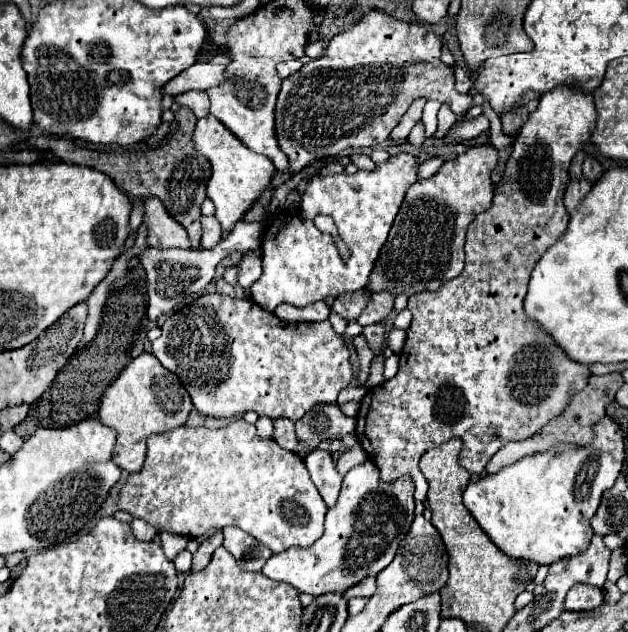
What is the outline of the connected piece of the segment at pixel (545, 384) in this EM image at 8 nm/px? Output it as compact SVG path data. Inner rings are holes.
M563 83L541 97L539 107L529 115L515 139L505 175L495 189L491 209L477 215L469 225L463 273L437 291L419 293L409 299L407 309L413 313L413 321L399 355L399 371L383 385L369 389L361 399L355 417L357 441L377 465L385 483L393 483L405 475L411 477L417 501L425 501L427 497L427 479L417 463L429 447L461 437L465 469L469 473L481 473L503 443L521 441L537 433L567 407L571 393L575 395L587 385L589 367L571 361L553 339L525 315L523 299L537 261L567 229L569 213L563 205L563 195L569 185L569 165L589 143L595 123L597 111L591 93L585 93L575 85Z

